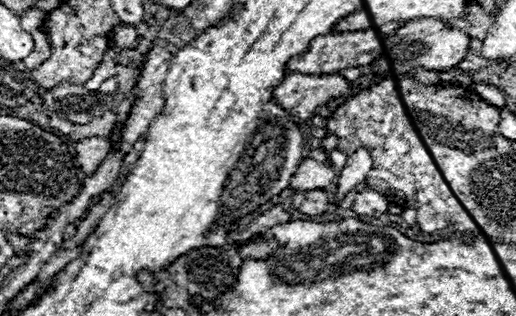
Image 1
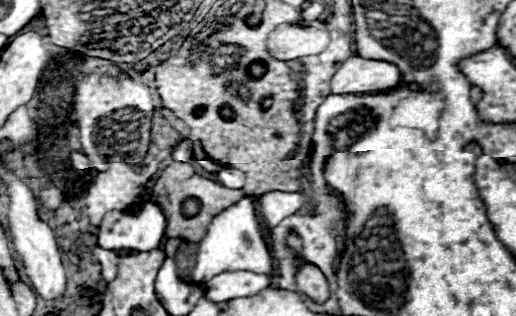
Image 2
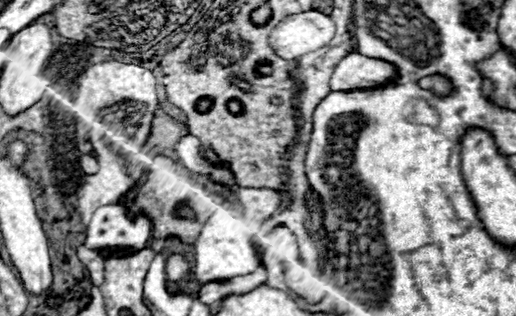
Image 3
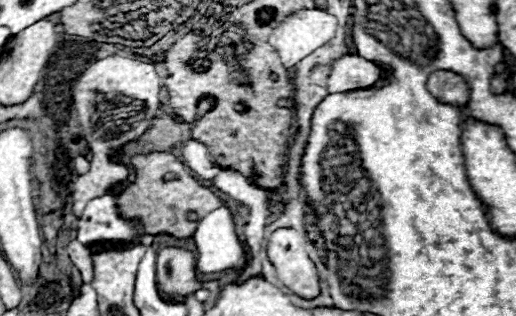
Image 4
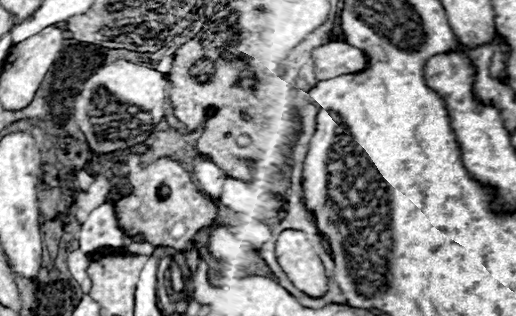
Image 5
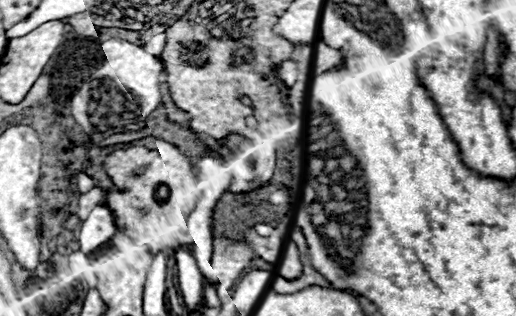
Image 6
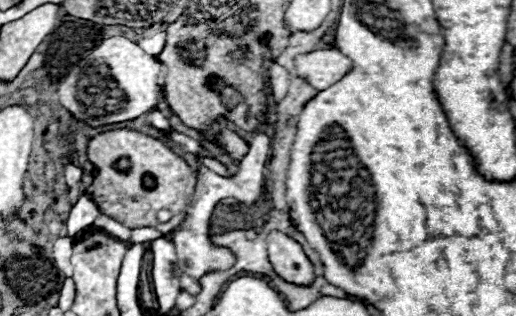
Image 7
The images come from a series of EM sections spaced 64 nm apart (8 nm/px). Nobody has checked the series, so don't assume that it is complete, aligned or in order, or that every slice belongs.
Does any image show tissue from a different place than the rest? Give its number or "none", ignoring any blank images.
1

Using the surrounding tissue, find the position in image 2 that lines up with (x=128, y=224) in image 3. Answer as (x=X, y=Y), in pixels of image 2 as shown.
(x=134, y=222)

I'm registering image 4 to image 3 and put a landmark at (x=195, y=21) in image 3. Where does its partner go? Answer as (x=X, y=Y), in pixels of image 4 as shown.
(x=199, y=23)

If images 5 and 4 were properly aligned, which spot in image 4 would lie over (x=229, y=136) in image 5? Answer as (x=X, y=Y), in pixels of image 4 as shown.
(x=223, y=124)

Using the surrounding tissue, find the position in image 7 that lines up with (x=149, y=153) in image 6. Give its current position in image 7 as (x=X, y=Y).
(x=138, y=140)

